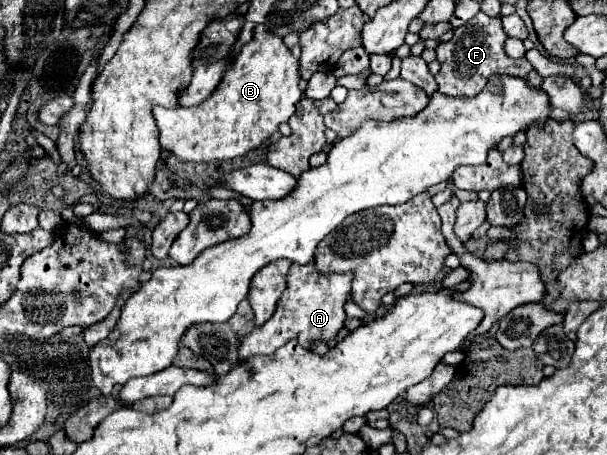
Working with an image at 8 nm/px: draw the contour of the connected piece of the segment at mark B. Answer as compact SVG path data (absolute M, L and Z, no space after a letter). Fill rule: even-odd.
M264 24L256 26L254 38L240 48L238 54L232 56L232 62L228 64L224 78L216 86L216 90L208 96L208 100L200 102L200 106L190 108L162 108L154 106L152 114L160 128L162 148L168 148L176 158L182 162L210 162L210 160L232 160L236 156L242 156L254 148L258 148L262 142L266 142L282 122L288 122L288 118L294 114L298 100L302 98L302 90L298 88L300 82L300 62L292 56L290 48L282 42L282 38L268 32Z

